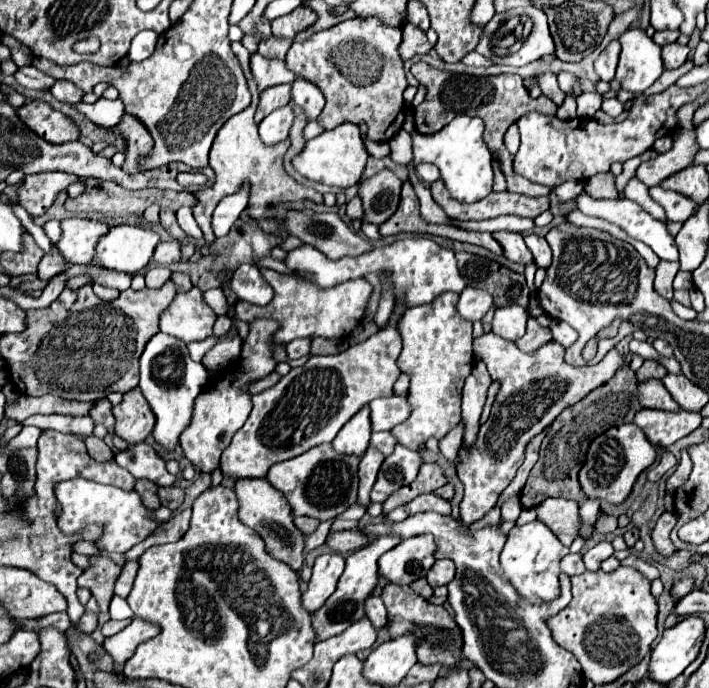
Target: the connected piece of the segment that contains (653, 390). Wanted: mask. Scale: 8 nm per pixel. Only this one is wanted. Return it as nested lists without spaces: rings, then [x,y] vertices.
[[[650,379],[646,383],[640,383],[638,391],[640,391],[640,403],[646,409],[680,411],[680,405],[676,405],[676,401],[670,397],[670,393],[666,391],[666,387],[658,379]]]

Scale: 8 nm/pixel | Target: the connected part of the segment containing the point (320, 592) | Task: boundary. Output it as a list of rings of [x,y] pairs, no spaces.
[[[340,553],[318,555],[314,573],[308,583],[308,591],[302,595],[302,603],[308,611],[316,611],[336,591],[336,583],[344,571],[344,557]]]

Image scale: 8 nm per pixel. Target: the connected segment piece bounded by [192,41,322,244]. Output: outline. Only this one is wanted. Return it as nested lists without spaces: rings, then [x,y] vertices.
[[[240,41],[232,43],[232,51],[236,53],[236,57],[240,59],[240,65],[244,69],[244,75],[248,79],[248,85],[250,85],[250,93],[252,93],[252,103],[248,109],[244,109],[242,113],[238,115],[232,115],[222,127],[220,131],[216,133],[216,139],[212,143],[212,149],[210,149],[210,167],[214,169],[216,173],[216,179],[212,183],[212,187],[204,187],[204,189],[198,189],[194,191],[192,195],[198,199],[198,203],[192,207],[192,213],[194,213],[194,219],[196,223],[202,223],[202,233],[206,240],[213,244],[216,241],[212,229],[210,229],[210,219],[212,219],[212,211],[214,207],[218,205],[218,201],[226,195],[234,195],[236,191],[240,191],[240,187],[244,183],[250,185],[250,195],[248,195],[248,207],[246,207],[246,213],[250,219],[254,219],[258,223],[258,227],[268,233],[268,235],[276,235],[276,237],[282,237],[280,233],[280,223],[276,219],[276,215],[270,211],[272,205],[278,205],[278,203],[288,203],[288,201],[298,201],[298,199],[308,199],[312,203],[322,203],[322,195],[316,193],[312,187],[304,187],[300,183],[296,183],[286,171],[284,171],[284,153],[288,151],[290,147],[290,139],[284,139],[282,143],[278,145],[264,145],[258,137],[258,125],[254,123],[254,111],[256,111],[256,105],[258,105],[258,89],[256,89],[256,83],[252,81],[252,73],[250,73],[250,53],[248,49],[244,49],[244,45]]]

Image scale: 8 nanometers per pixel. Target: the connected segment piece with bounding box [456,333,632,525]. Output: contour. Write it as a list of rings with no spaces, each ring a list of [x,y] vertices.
[[[494,333],[474,339],[474,353],[486,363],[492,381],[500,383],[500,391],[488,421],[480,425],[476,441],[470,447],[458,449],[456,473],[464,483],[460,517],[466,525],[484,517],[496,505],[500,493],[508,487],[522,465],[528,443],[542,433],[562,413],[562,409],[578,403],[592,389],[610,381],[620,367],[632,361],[630,353],[622,355],[616,349],[610,349],[596,365],[572,367],[564,363],[564,347],[556,341],[542,345],[536,353],[524,353],[516,347],[516,343]]]

